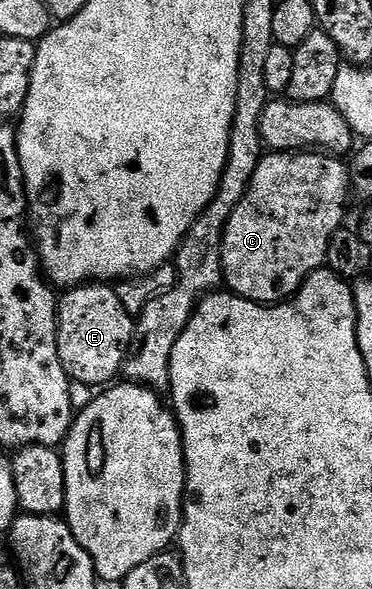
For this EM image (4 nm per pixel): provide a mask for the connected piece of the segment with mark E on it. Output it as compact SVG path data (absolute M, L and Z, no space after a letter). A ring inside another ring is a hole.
M84 284L68 289L57 306L59 315L59 355L68 379L83 386L103 388L120 377L131 337L135 335L135 318L127 315L116 287L111 284Z

